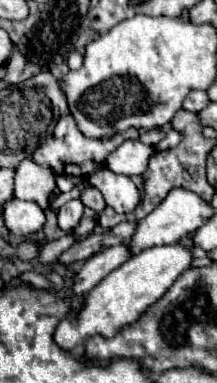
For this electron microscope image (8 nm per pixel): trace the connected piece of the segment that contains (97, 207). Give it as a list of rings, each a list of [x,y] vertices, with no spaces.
[[[87,184],[87,186],[81,190],[81,202],[83,202],[85,206],[93,208],[95,212],[101,212],[101,210],[105,208],[103,194],[101,194],[95,186],[91,186],[91,184]]]

